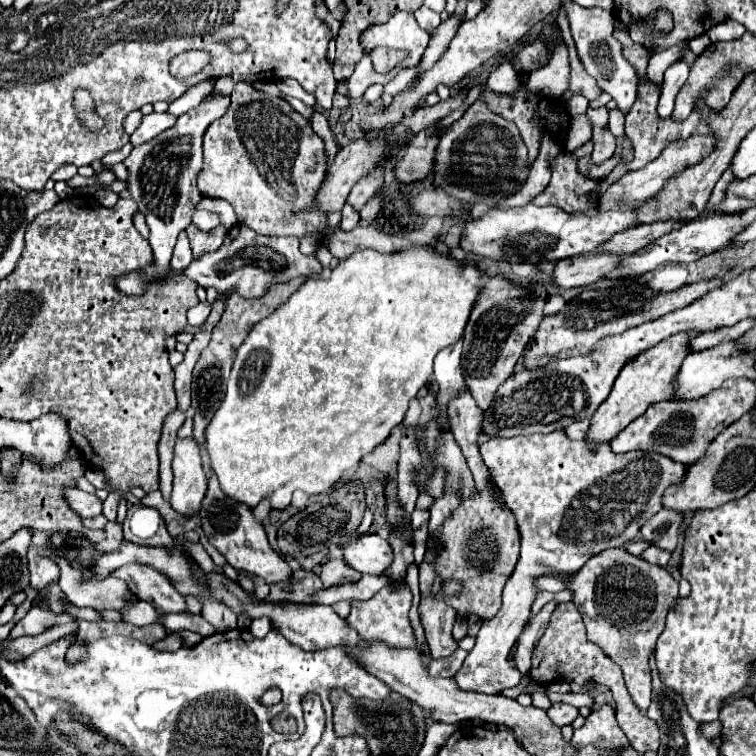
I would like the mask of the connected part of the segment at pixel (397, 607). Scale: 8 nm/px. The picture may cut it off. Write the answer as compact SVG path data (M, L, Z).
M393 581L387 587L383 587L377 595L373 595L371 599L365 601L351 601L351 613L345 619L345 623L355 629L359 633L359 637L367 643L375 643L375 641L383 641L387 647L395 647L395 649L413 649L423 663L427 663L431 659L429 653L425 653L415 637L415 631L411 627L409 621L409 609L411 609L411 601L413 601L413 593L411 587L405 581Z

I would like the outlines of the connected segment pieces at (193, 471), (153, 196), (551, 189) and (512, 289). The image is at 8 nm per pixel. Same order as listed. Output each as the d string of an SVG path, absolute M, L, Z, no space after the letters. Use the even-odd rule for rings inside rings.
M193 437L177 439L173 475L171 507L185 515L197 513L207 491L207 475L201 461L201 447Z
M207 97L199 107L183 113L173 127L163 131L163 135L135 147L123 161L125 167L129 167L129 191L149 225L149 243L153 247L155 265L145 271L133 271L117 277L115 285L121 293L141 295L145 281L157 279L169 269L177 235L191 223L191 217L203 199L203 195L197 191L197 175L203 165L203 133L211 121L227 111L227 107L229 97Z
M569 153L553 159L549 187L533 199L535 205L555 205L565 211L587 211L597 203L597 183L577 173L577 161Z
M495 275L487 279L487 287L483 287L483 295L479 295L475 311L471 313L471 319L465 327L461 355L461 367L463 375L467 377L465 381L469 393L483 411L489 409L497 389L513 375L515 363L519 361L527 343L535 337L535 331L545 317L545 301L547 289L543 283L531 283L523 287L505 275ZM535 287L539 287L539 293L535 291Z

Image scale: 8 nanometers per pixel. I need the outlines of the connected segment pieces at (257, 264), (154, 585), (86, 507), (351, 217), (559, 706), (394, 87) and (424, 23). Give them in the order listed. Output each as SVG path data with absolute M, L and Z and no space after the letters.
M237 223L231 227L225 243L217 251L209 251L199 259L193 259L183 273L203 287L215 287L219 293L235 291L241 297L261 297L271 283L283 283L299 275L321 273L321 265L315 257L305 257L299 253L297 239L259 235L251 227Z
M129 563L111 573L111 577L119 577L129 583L131 591L141 601L149 601L159 613L181 613L185 611L185 599L175 591L171 581L141 563Z
M77 487L67 489L65 495L67 495L67 503L71 503L71 509L81 517L97 517L103 511L103 501L99 497L89 495Z
M345 205L341 213L343 213L343 217L341 217L339 227L341 227L343 231L351 231L351 229L355 229L357 223L359 223L359 213L355 213L351 205Z
M553 703L547 713L555 725L563 727L563 725L573 723L573 719L579 715L579 709L573 705L567 705L567 703Z
M417 67L407 69L403 75L397 75L391 83L385 85L385 93L389 93L389 95L397 95L397 93L401 93L403 89L407 89L407 87L411 85L411 81L415 79L415 75L417 75Z
M425 5L415 11L415 19L417 19L419 27L423 27L423 29L429 31L429 33L441 24L440 14L431 11L431 9L427 9Z

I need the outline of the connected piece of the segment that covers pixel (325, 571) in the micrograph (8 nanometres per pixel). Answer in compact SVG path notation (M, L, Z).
M329 559L323 567L321 567L321 581L325 587L337 585L337 583L355 583L361 579L361 573L355 571L353 567L349 567L345 563L345 559Z

